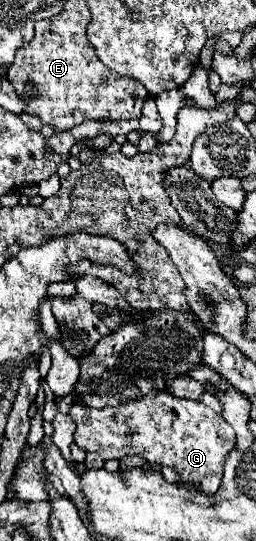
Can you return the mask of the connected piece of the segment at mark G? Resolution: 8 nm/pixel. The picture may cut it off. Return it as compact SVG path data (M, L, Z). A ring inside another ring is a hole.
M169 390L149 392L119 406L99 410L85 406L85 402L77 398L77 402L69 406L69 416L77 424L75 444L83 452L95 452L103 460L121 460L125 454L141 454L147 462L171 466L183 482L201 486L205 494L219 490L225 456L235 448L233 428L219 414L197 400L177 398Z

